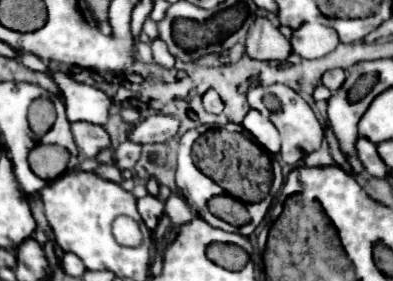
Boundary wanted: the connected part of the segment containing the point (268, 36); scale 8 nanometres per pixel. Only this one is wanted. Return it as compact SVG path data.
M256 18L250 36L246 38L246 54L254 60L270 62L270 60L288 60L292 54L290 40L282 36L278 28L272 26L266 18Z

